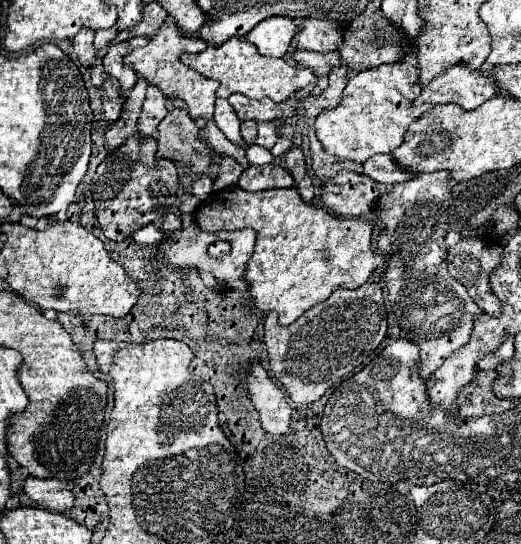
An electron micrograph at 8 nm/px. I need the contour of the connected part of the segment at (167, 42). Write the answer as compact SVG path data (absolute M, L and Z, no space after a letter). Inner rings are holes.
M167 18L165 20L167 24L163 24L159 28L159 32L155 36L149 38L149 44L139 48L139 50L133 50L131 54L127 54L127 58L123 60L125 66L133 68L137 72L137 76L145 78L149 84L157 86L167 98L181 98L187 102L189 106L189 116L191 118L199 118L199 116L205 116L207 123L205 125L205 141L210 144L217 152L225 154L225 156L231 156L235 158L243 168L249 168L249 160L245 158L245 150L231 144L215 124L213 120L213 104L215 104L215 92L219 88L219 82L215 80L209 80L209 78L203 78L199 72L187 68L181 64L181 54L185 52L191 52L191 54L197 54L197 52L203 52L207 48L207 42L203 42L201 38L185 38L179 34L179 28L173 24L175 20L173 18Z

